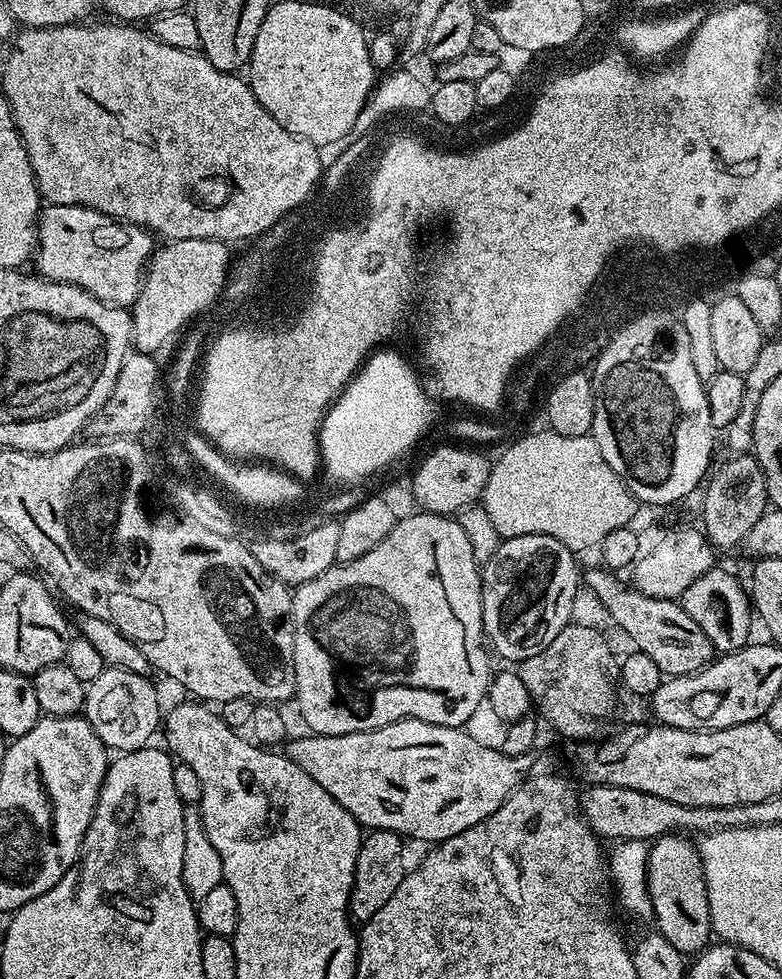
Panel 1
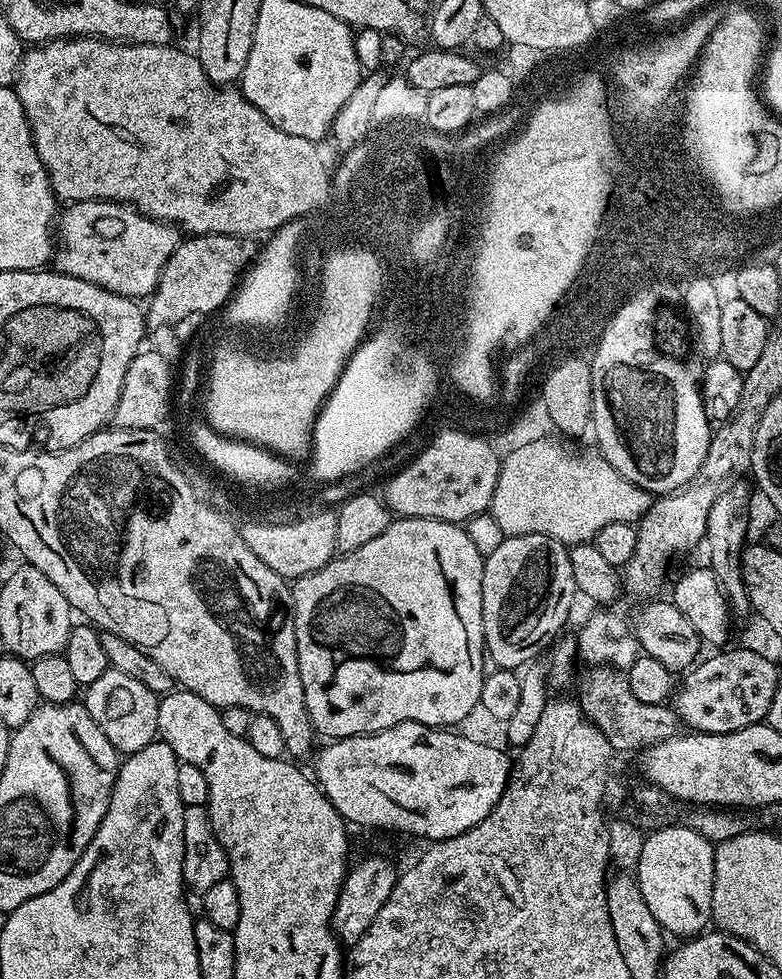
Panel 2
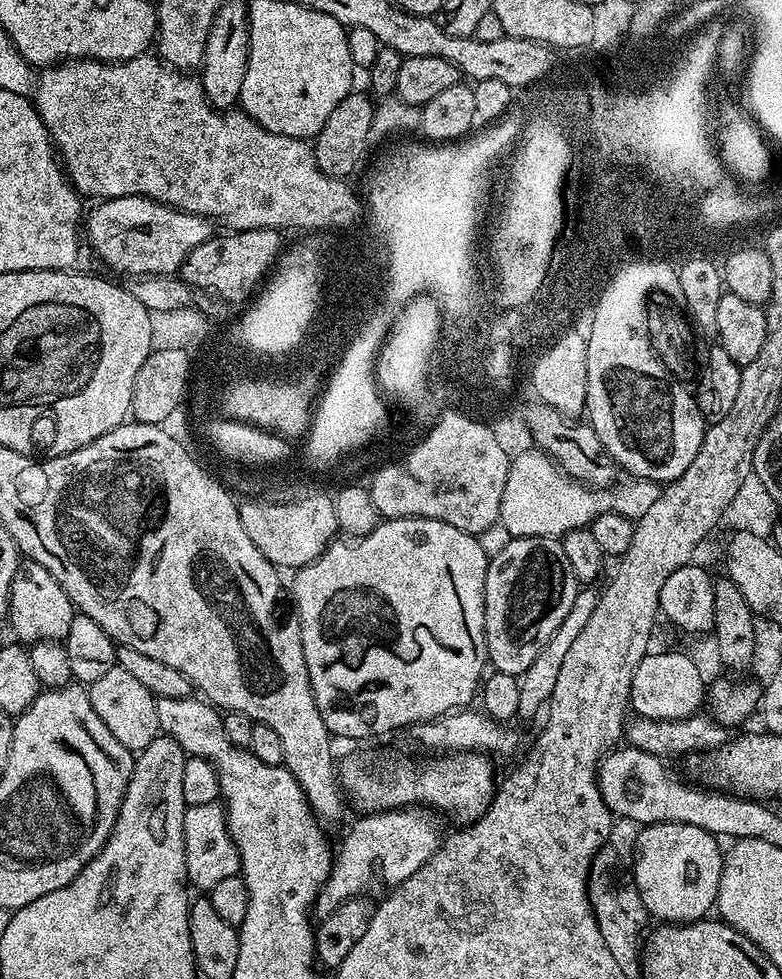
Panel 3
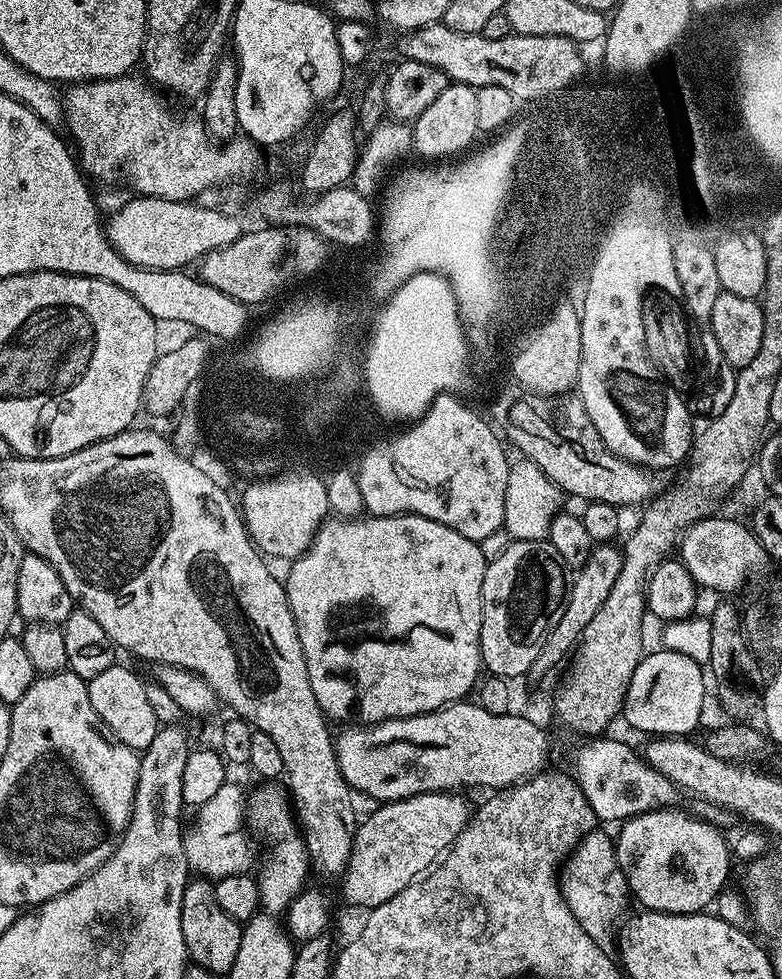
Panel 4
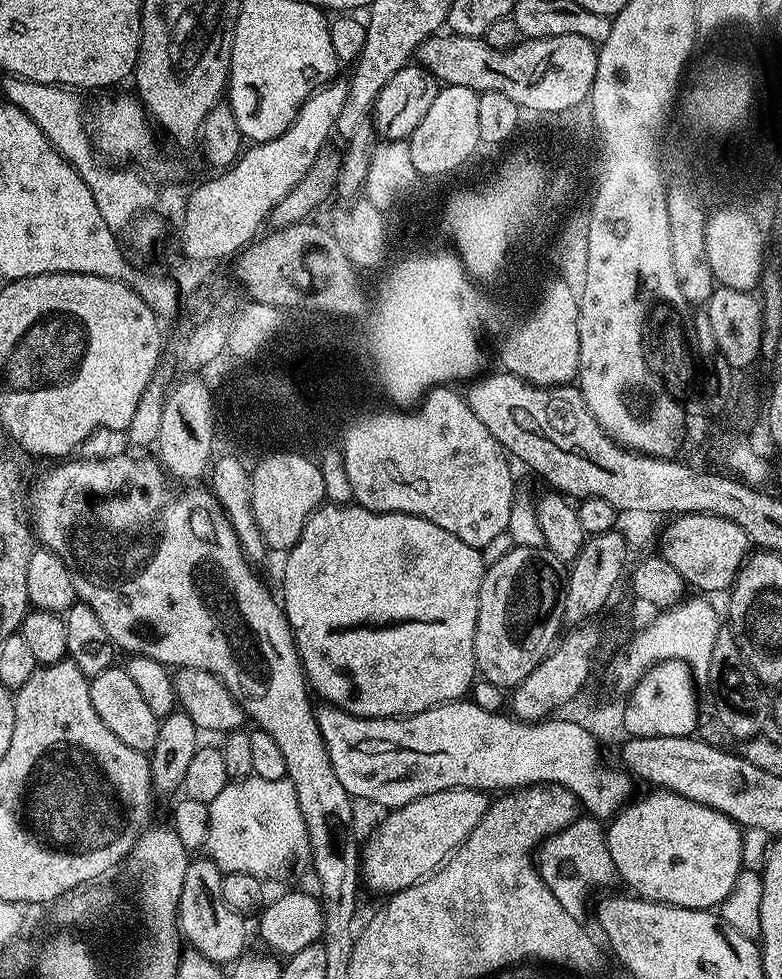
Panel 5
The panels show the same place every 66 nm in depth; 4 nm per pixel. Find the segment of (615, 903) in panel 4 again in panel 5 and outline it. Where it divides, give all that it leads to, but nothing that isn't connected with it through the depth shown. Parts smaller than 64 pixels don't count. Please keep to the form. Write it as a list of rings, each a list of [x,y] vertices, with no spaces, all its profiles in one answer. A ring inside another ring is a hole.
[[[588,814],[583,816],[578,816],[559,832],[552,833],[538,847],[534,858],[537,872],[544,884],[558,898],[562,908],[577,918],[583,917],[588,888],[610,886],[619,879],[610,854],[605,825],[597,817]]]

